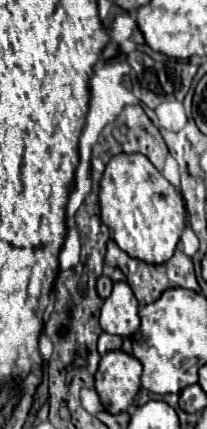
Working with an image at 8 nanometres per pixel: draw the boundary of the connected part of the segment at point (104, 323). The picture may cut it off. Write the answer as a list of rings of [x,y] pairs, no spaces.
[[[116,282],[112,294],[104,300],[100,328],[106,334],[116,334],[122,338],[132,336],[140,328],[138,300],[126,282]]]

